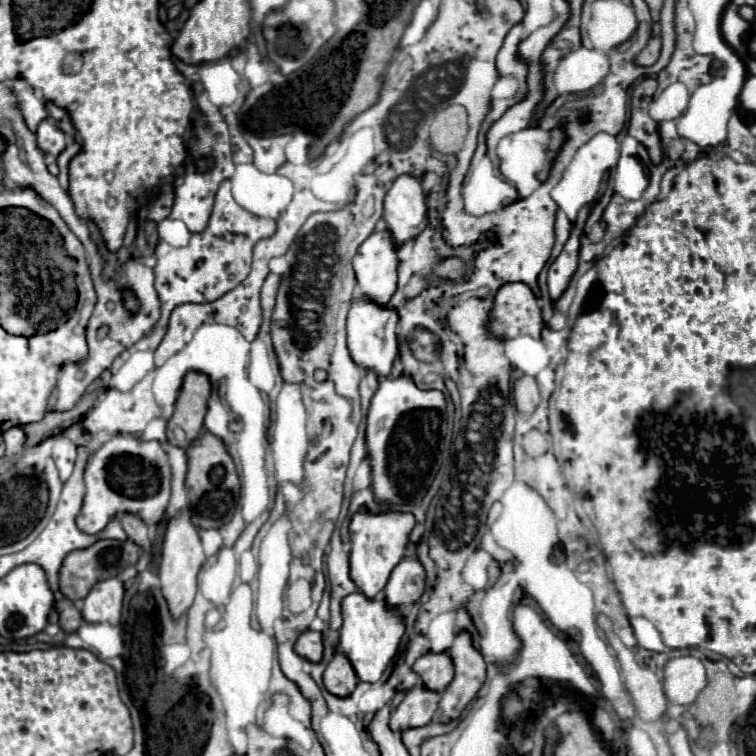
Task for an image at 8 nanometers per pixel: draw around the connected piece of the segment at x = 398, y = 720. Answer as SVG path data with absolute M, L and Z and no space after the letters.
M425 685L411 687L405 693L403 701L397 705L397 709L391 713L391 729L401 733L409 727L427 725L433 719L435 709L439 707L439 699L441 693L431 691Z

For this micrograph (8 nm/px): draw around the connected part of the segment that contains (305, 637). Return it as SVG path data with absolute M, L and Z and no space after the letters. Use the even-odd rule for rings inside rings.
M305 631L305 633L297 639L297 643L295 643L295 651L297 651L301 657L313 661L313 663L321 661L321 657L323 657L321 633L317 633L317 631Z

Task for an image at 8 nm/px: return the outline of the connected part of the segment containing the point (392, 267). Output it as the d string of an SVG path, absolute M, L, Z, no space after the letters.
M387 229L371 233L353 259L361 295L387 305L397 289L397 247Z

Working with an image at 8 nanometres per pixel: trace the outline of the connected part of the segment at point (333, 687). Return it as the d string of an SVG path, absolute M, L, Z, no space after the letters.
M337 651L331 659L331 663L327 665L327 669L323 673L323 683L325 683L327 691L337 697L347 697L357 687L359 677L355 675L351 661L341 651Z

